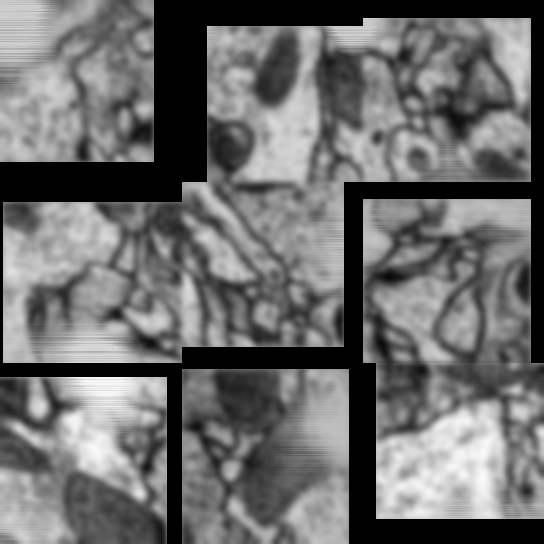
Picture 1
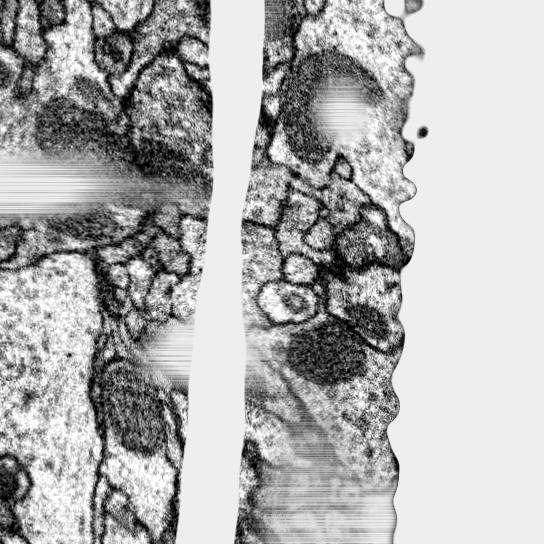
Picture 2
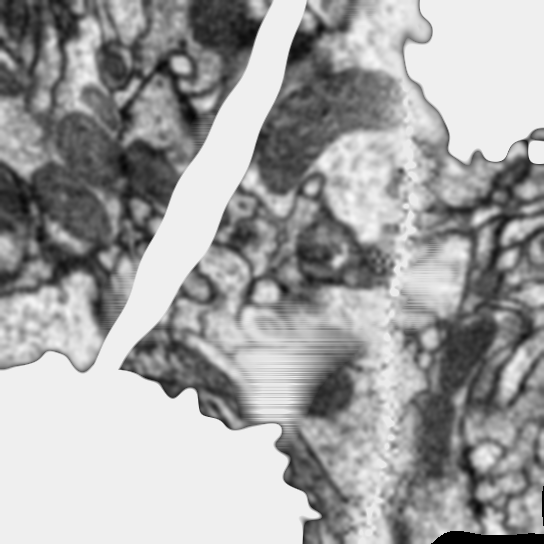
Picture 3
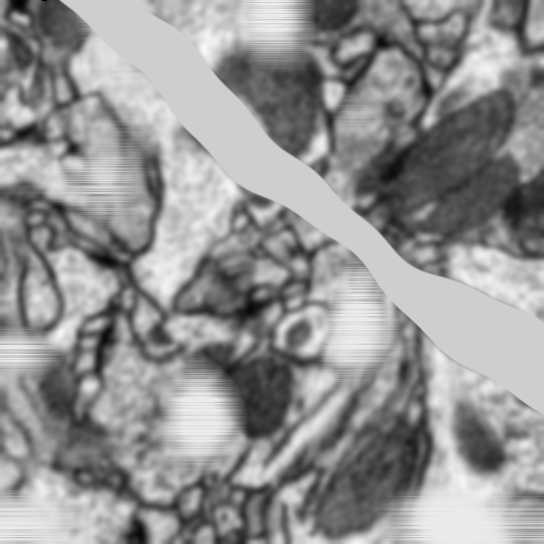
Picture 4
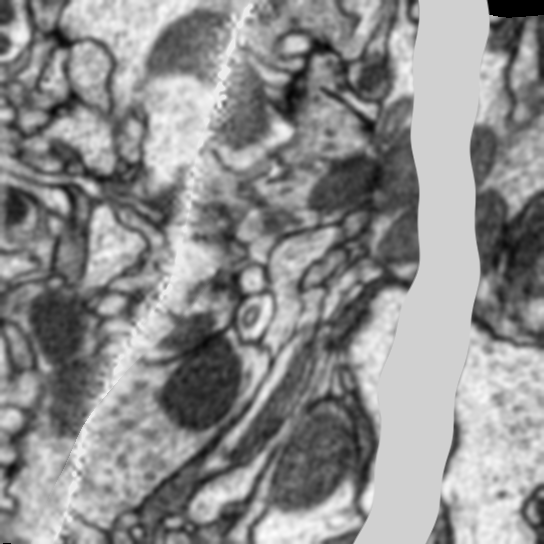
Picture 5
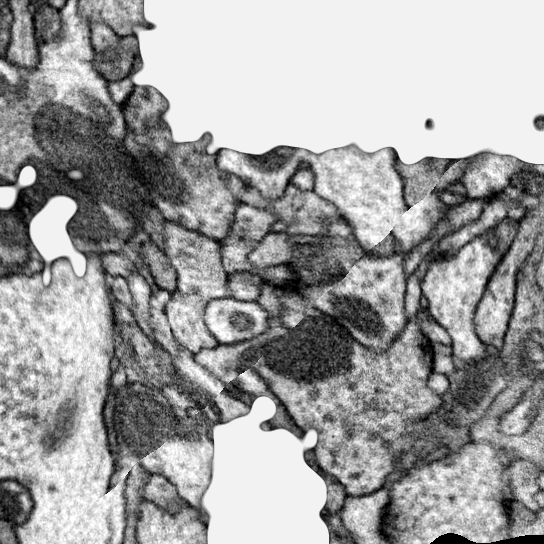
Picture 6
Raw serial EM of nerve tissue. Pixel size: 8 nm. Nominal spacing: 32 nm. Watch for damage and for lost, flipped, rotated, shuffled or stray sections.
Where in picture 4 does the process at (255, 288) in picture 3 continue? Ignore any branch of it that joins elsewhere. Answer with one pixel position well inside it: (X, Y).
(295, 301)

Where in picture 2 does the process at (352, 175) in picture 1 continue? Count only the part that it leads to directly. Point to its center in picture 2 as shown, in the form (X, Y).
(118, 505)

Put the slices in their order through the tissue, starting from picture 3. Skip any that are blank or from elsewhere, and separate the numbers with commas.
3, 5, 2, 6, 4, 1

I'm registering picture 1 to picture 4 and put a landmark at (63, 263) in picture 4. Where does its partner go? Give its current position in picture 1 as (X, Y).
(437, 290)

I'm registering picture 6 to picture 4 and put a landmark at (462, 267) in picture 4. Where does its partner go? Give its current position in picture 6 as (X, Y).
(94, 286)

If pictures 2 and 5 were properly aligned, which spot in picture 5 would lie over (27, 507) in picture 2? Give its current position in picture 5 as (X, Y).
(524, 534)

